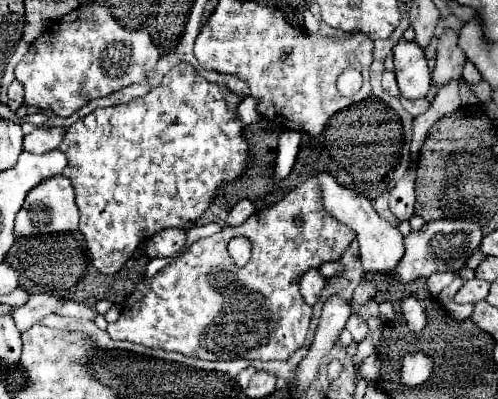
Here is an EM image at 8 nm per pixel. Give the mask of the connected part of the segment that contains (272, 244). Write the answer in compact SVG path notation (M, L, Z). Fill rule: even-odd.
M309 177L303 185L295 187L291 193L287 193L279 203L259 211L259 213L253 213L243 225L239 227L223 227L217 235L213 237L205 237L205 239L199 239L195 241L193 245L189 245L179 257L175 257L169 265L165 265L155 277L149 277L149 279L143 279L137 289L129 295L127 303L123 305L123 311L121 311L121 317L111 323L107 327L107 333L111 339L121 339L121 341L133 341L133 343L143 343L147 347L157 347L157 349L165 349L165 351L177 351L177 353L185 353L187 357L199 357L199 359L211 359L211 361L221 361L221 359L233 359L233 357L243 357L243 359L261 359L261 361L269 361L269 359L287 359L295 349L299 349L305 341L305 333L307 333L307 327L309 327L309 321L311 321L311 315L313 315L313 309L311 305L307 305L299 293L299 277L301 273L305 273L307 269L317 269L319 265L327 263L327 261L337 261L343 251L347 249L347 245L353 241L353 231L345 225L341 225L339 221L335 221L331 215L327 215L323 209L321 209L321 201L319 201L319 185L317 185L317 179L315 177ZM299 215L305 219L305 227L303 229L297 229L293 225L293 217ZM239 235L245 235L249 241L251 241L251 247L253 247L253 253L251 253L251 259L245 267L237 267L235 261L231 259L229 251L227 251L227 243L229 239L233 237L239 237Z

